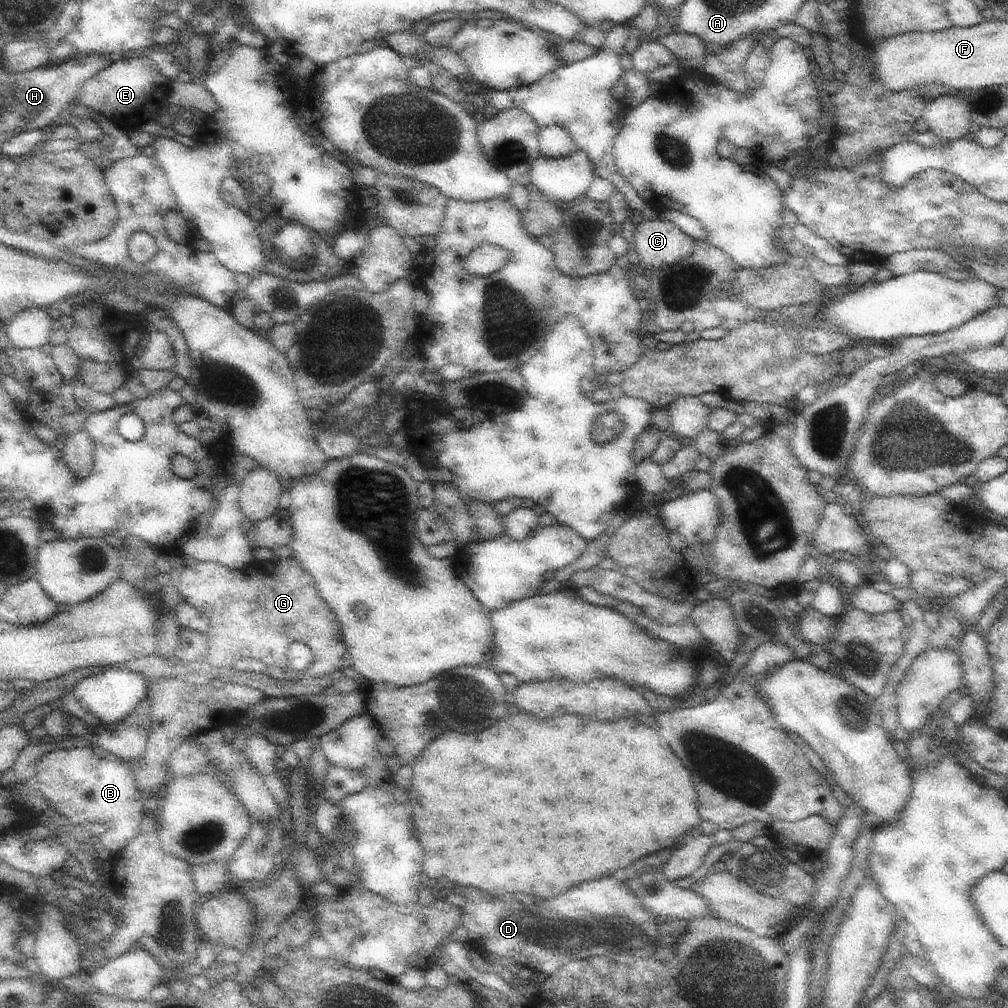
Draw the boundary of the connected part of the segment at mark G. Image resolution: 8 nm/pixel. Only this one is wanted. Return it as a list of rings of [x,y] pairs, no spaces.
[[[184,555],[184,558],[186,566],[182,570],[177,590],[185,603],[194,606],[208,618],[210,628],[206,633],[208,636],[206,658],[214,668],[232,668],[234,662],[254,658],[264,665],[284,669],[290,665],[288,650],[294,642],[304,642],[313,651],[314,663],[308,668],[307,677],[329,676],[353,666],[353,658],[342,638],[336,614],[332,612],[332,608],[328,608],[328,604],[316,590],[312,576],[302,568],[302,564],[296,558],[290,556],[286,559],[264,562],[255,559],[244,570],[230,570],[216,562],[200,562],[192,556]]]

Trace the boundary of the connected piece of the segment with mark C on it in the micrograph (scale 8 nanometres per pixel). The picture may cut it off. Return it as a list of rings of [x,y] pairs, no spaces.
[[[645,218],[636,226],[634,238],[640,261],[648,268],[666,268],[694,254],[696,242],[684,234],[674,222]]]

